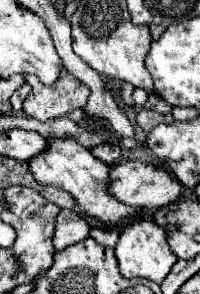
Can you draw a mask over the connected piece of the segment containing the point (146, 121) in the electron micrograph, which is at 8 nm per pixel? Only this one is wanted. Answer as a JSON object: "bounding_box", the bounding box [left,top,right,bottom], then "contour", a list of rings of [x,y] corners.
{"bounding_box":[136,109,174,131],"contour":[[[144,109],[144,111],[140,111],[138,115],[136,115],[136,123],[144,129],[144,131],[150,131],[150,129],[154,129],[158,123],[172,123],[174,121],[174,117],[168,113],[168,115],[162,115],[162,113],[156,113],[156,111],[148,111],[148,109]]]}

